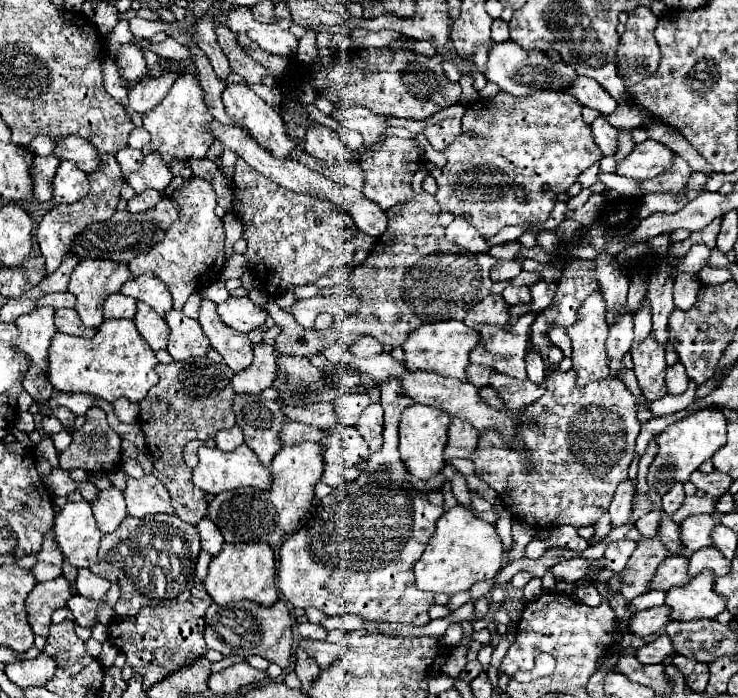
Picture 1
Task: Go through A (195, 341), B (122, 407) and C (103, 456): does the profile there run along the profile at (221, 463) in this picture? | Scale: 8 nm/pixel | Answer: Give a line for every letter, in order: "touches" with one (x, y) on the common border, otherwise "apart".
A: apart
B: apart
C: apart

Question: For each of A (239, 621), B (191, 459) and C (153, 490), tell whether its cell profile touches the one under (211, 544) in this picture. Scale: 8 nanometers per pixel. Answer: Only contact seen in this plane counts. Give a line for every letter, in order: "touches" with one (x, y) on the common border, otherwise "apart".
A: apart
B: apart
C: apart

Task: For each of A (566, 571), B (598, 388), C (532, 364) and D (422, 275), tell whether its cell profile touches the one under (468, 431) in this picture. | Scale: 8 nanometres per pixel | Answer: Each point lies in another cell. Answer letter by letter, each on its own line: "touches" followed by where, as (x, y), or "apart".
A: apart
B: touches (475, 447)
C: apart
D: apart

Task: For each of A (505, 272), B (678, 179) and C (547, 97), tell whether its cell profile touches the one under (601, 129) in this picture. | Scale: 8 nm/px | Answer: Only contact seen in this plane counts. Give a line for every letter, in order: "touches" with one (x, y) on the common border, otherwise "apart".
A: apart
B: apart
C: touches (593, 140)

